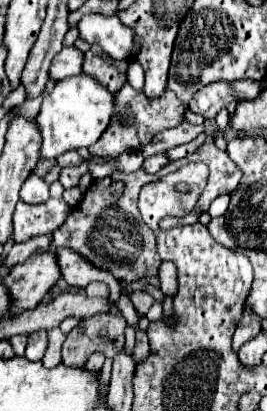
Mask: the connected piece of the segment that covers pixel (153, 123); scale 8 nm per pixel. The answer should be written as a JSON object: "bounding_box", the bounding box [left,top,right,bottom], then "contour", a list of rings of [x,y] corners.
{"bounding_box":[88,83,188,157],"contour":[[[126,83],[114,97],[114,113],[108,129],[102,133],[100,141],[96,141],[96,145],[92,145],[88,151],[94,157],[114,157],[124,151],[142,151],[142,147],[148,145],[156,133],[178,127],[184,121],[186,109],[188,105],[182,103],[170,89],[166,89],[164,95],[158,99],[148,99],[142,91],[136,91]]]}

